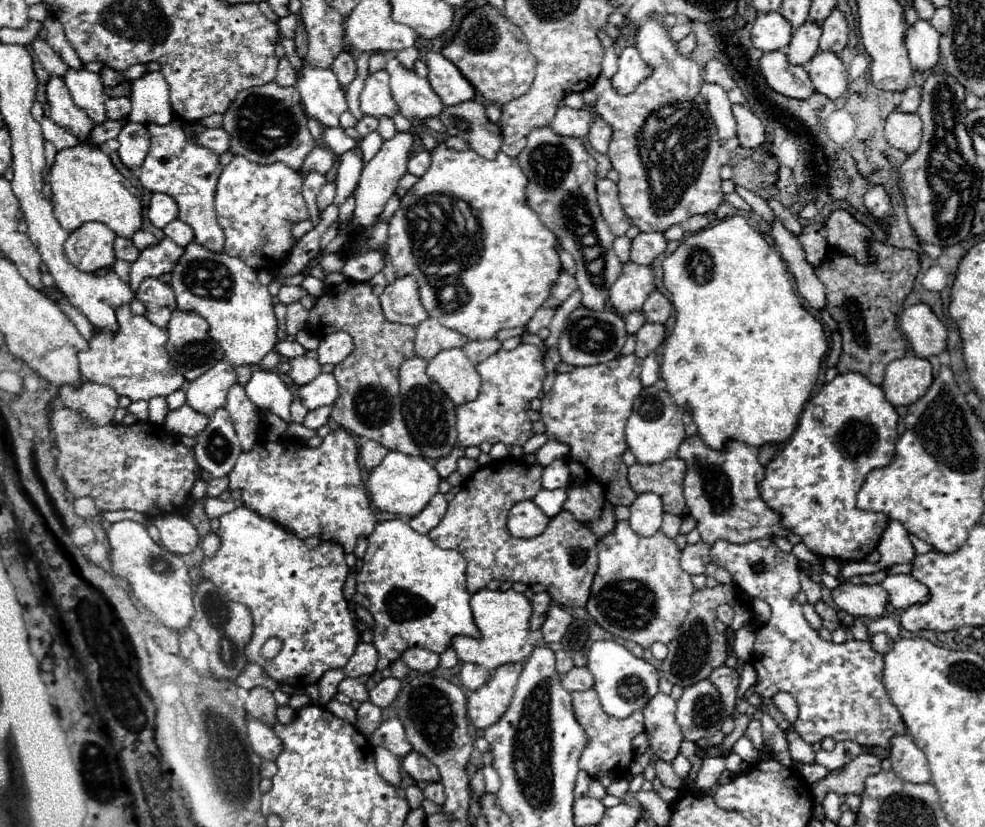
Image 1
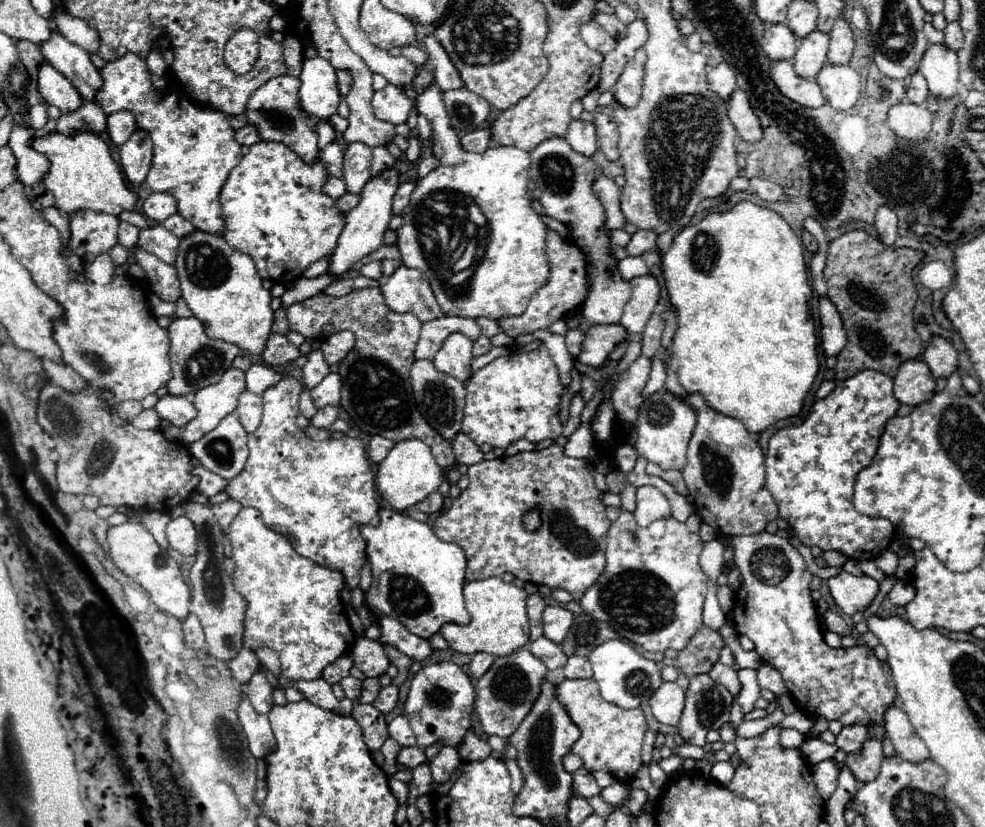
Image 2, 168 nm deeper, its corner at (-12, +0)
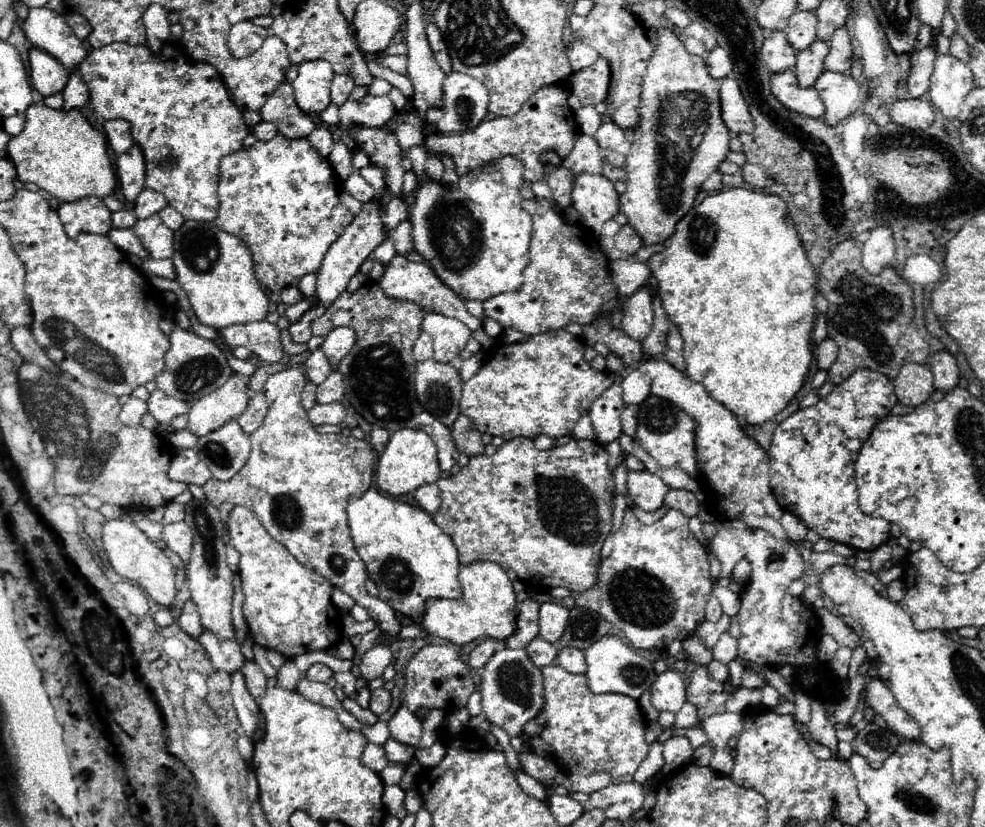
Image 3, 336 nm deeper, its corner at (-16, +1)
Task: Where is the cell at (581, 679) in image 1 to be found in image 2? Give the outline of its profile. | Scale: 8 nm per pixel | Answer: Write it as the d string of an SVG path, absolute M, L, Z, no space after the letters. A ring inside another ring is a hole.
M568 656L566 666L562 668L564 678L590 678L592 676L592 668L588 664L588 658L584 656Z

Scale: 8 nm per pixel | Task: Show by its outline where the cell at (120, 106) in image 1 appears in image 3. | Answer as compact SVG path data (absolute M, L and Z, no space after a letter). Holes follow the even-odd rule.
M110 119L104 123L108 141L116 153L124 153L134 145L132 125L126 119Z

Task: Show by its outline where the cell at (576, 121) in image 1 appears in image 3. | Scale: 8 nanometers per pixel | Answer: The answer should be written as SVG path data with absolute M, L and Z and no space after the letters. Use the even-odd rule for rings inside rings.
M582 133L578 135L576 143L572 145L572 151L564 159L564 165L574 173L600 173L602 161L604 161L604 155L596 139L592 135Z

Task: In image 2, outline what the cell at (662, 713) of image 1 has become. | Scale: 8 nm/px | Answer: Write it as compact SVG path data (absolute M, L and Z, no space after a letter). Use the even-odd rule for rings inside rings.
M662 682L660 688L648 700L654 718L662 724L678 726L680 712L684 710L684 696L686 692L680 686L676 686L676 682Z

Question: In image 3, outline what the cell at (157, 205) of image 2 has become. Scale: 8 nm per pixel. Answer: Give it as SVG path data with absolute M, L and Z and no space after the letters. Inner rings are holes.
M144 189L136 199L134 213L140 219L144 219L144 217L152 217L152 215L160 213L164 207L168 207L168 199L164 199L164 195L160 195L158 191L152 191L152 189Z

